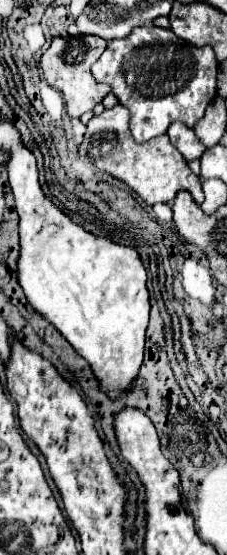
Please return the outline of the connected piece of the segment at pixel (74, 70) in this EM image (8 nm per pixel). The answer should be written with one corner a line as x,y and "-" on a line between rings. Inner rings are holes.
79,34
79,36
57,36
53,38
49,50
41,56
41,70
45,74
45,80
63,92
65,104
67,104
67,112
71,118
79,118
81,114
89,112
95,108
95,104
99,104
103,100
103,96
107,92
111,92
111,86
105,82
97,82
91,74
91,64
93,60
97,60
103,50
107,48
107,42
103,38
97,36
87,36
87,34
-
81,80
85,80
87,84
81,84

